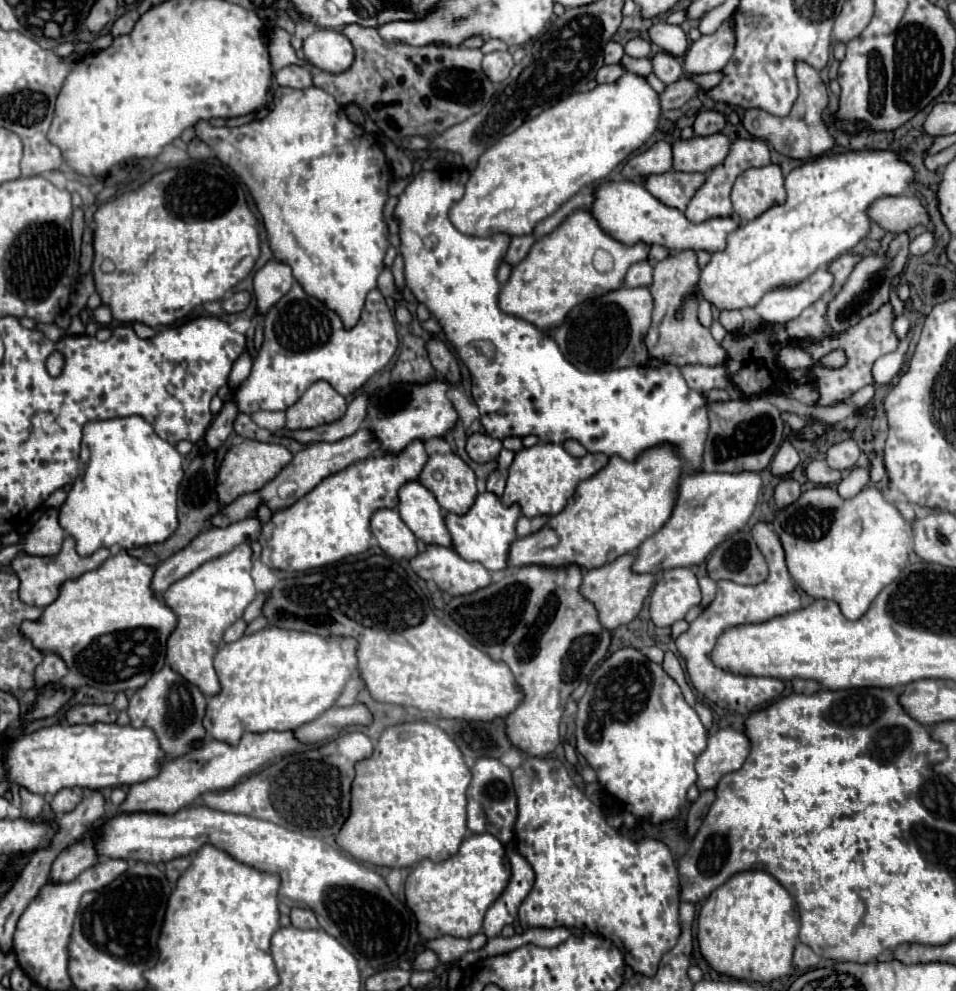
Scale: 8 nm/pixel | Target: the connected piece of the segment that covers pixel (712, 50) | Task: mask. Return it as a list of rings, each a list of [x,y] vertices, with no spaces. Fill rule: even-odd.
[[[727,19],[713,35],[703,35],[685,53],[685,71],[721,71],[733,53],[733,27]]]

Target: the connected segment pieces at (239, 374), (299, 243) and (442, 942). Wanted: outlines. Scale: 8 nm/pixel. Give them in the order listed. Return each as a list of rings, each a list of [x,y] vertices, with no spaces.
[[[243,353],[241,355],[241,359],[237,359],[237,363],[233,365],[233,371],[231,371],[231,375],[229,375],[229,387],[237,387],[247,375],[249,375],[249,371],[251,371],[251,357],[247,355],[247,353]]]
[[[277,87],[273,103],[275,109],[265,119],[251,121],[243,127],[211,127],[199,121],[195,125],[197,137],[247,185],[263,215],[273,257],[293,269],[293,277],[307,295],[335,311],[345,329],[353,329],[361,317],[367,293],[377,285],[377,277],[383,271],[383,255],[389,247],[387,225],[383,221],[383,205],[389,197],[387,187],[391,181],[389,165],[377,139],[351,121],[347,125],[343,107],[319,87]]]
[[[477,933],[471,939],[453,939],[453,937],[445,935],[445,937],[439,937],[439,939],[427,941],[425,947],[435,951],[441,963],[453,963],[453,961],[459,961],[467,951],[481,949],[485,945],[485,941],[487,941],[487,937],[483,933]]]

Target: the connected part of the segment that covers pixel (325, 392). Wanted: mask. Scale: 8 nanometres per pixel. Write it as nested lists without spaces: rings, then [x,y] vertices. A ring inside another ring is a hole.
[[[313,383],[301,399],[287,409],[287,429],[309,429],[341,419],[347,411],[345,397],[341,397],[329,383]]]

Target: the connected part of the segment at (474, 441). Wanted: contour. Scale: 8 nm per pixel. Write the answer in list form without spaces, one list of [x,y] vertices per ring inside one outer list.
[[[473,433],[467,439],[467,455],[477,463],[497,459],[501,447],[503,445],[501,445],[499,439],[493,439],[493,437],[485,435],[485,433]]]

